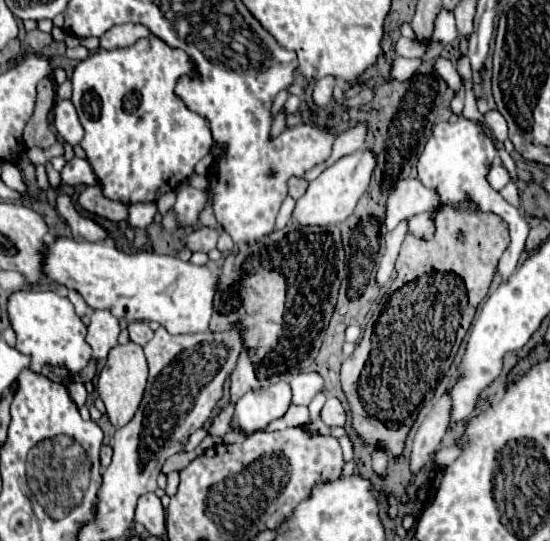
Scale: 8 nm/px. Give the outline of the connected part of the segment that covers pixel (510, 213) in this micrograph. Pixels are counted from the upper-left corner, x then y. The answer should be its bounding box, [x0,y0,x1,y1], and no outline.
[418,120,528,280]

